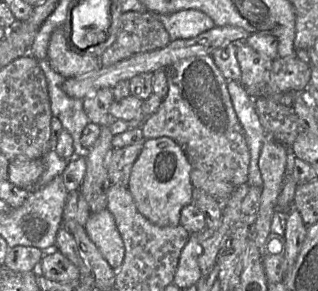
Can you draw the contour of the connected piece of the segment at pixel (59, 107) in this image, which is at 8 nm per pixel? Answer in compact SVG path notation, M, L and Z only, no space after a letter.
M47 59L40 60L39 64L48 82L53 115L50 136L51 149L57 145L58 137L62 130L65 129L73 138L75 156L86 158L90 149L82 145L81 136L89 120L83 109L83 100L71 98L62 90L62 84L66 79L52 69Z

